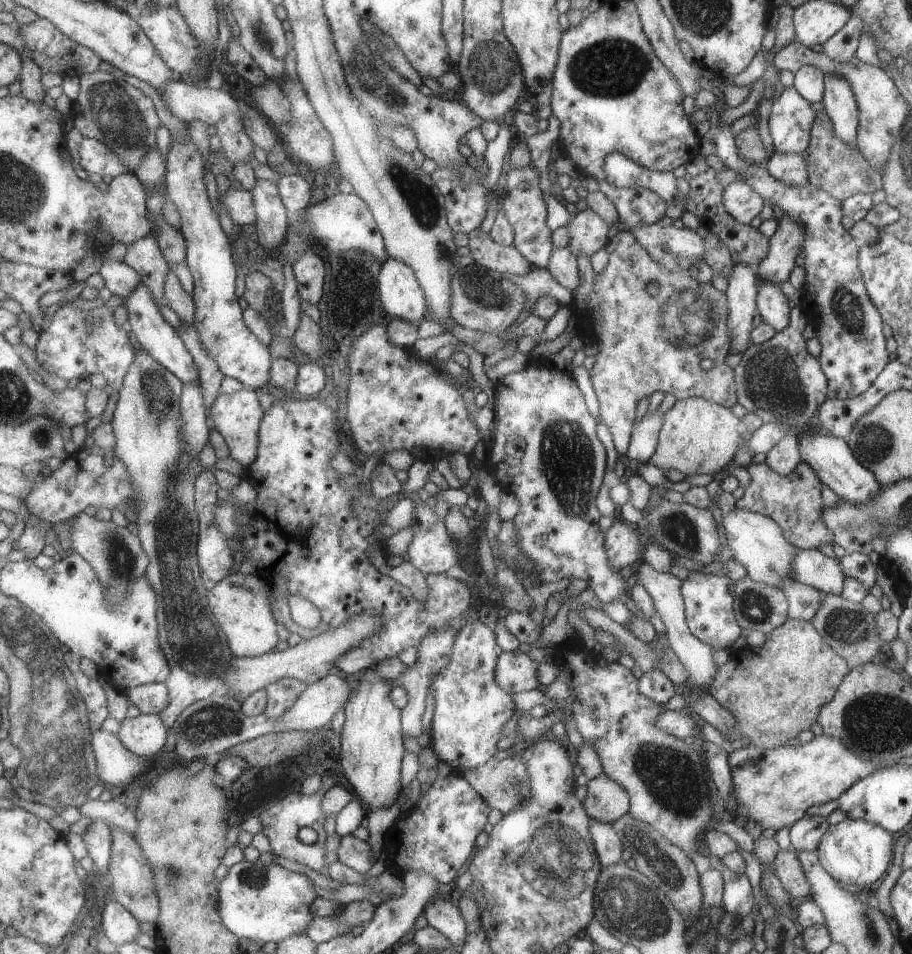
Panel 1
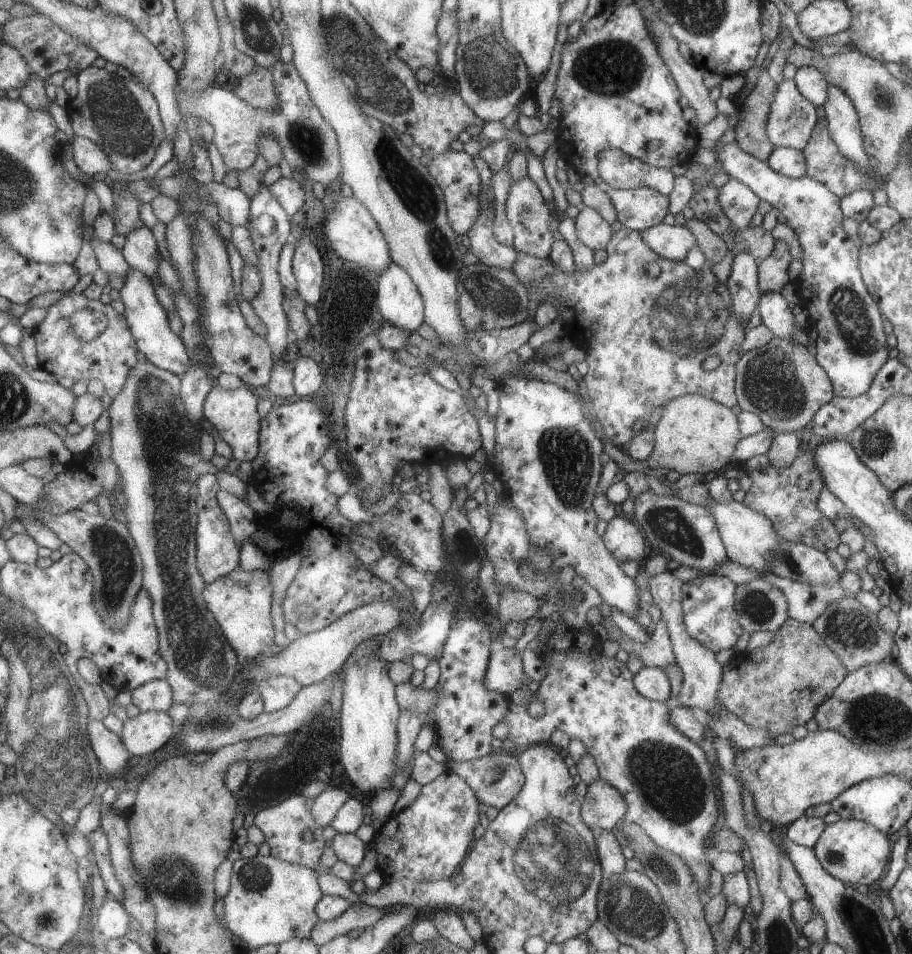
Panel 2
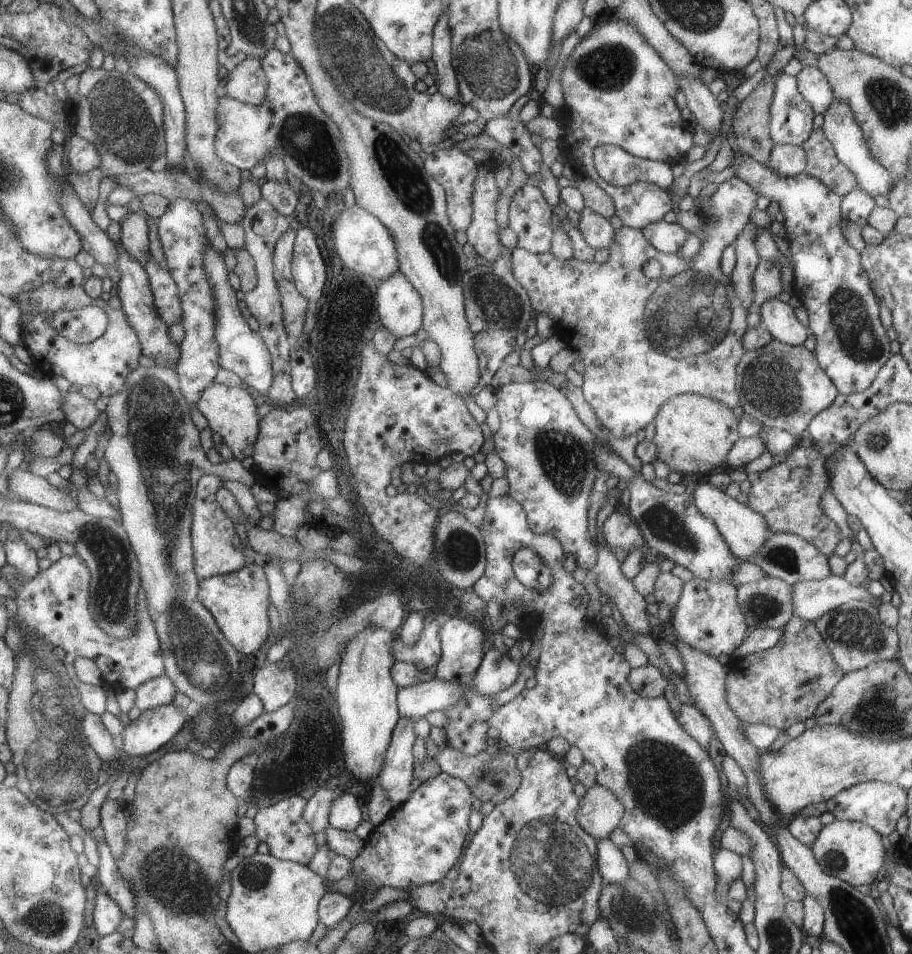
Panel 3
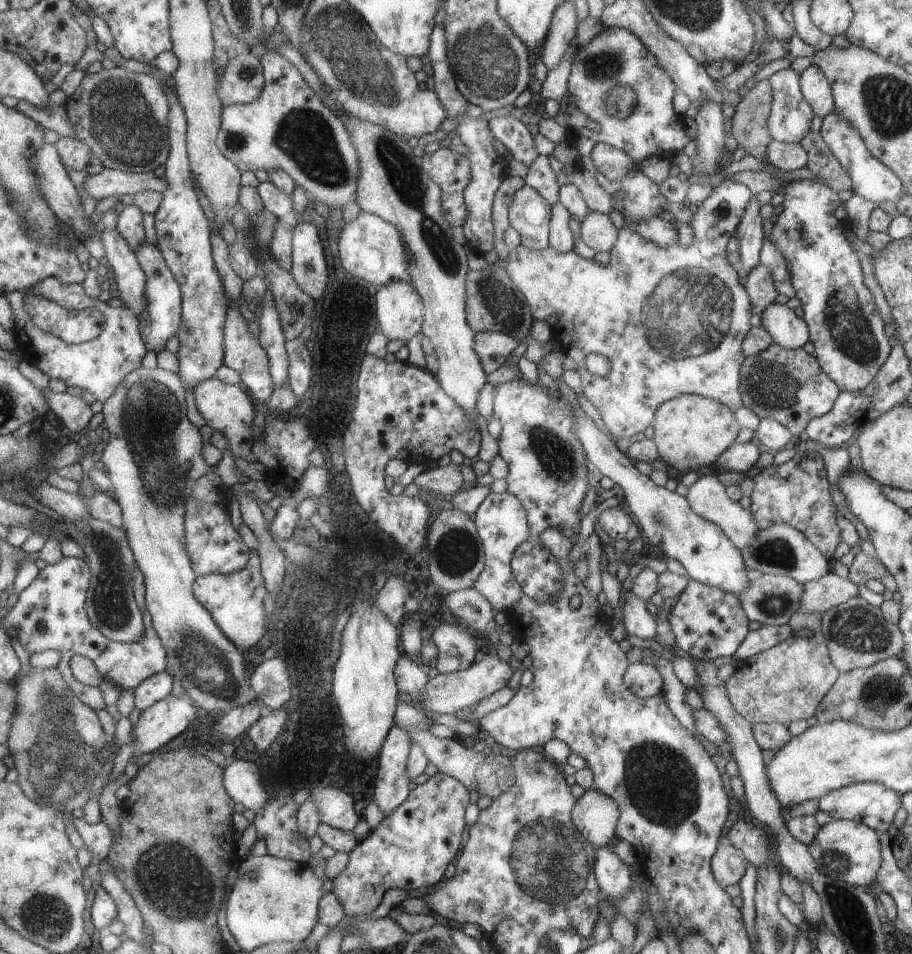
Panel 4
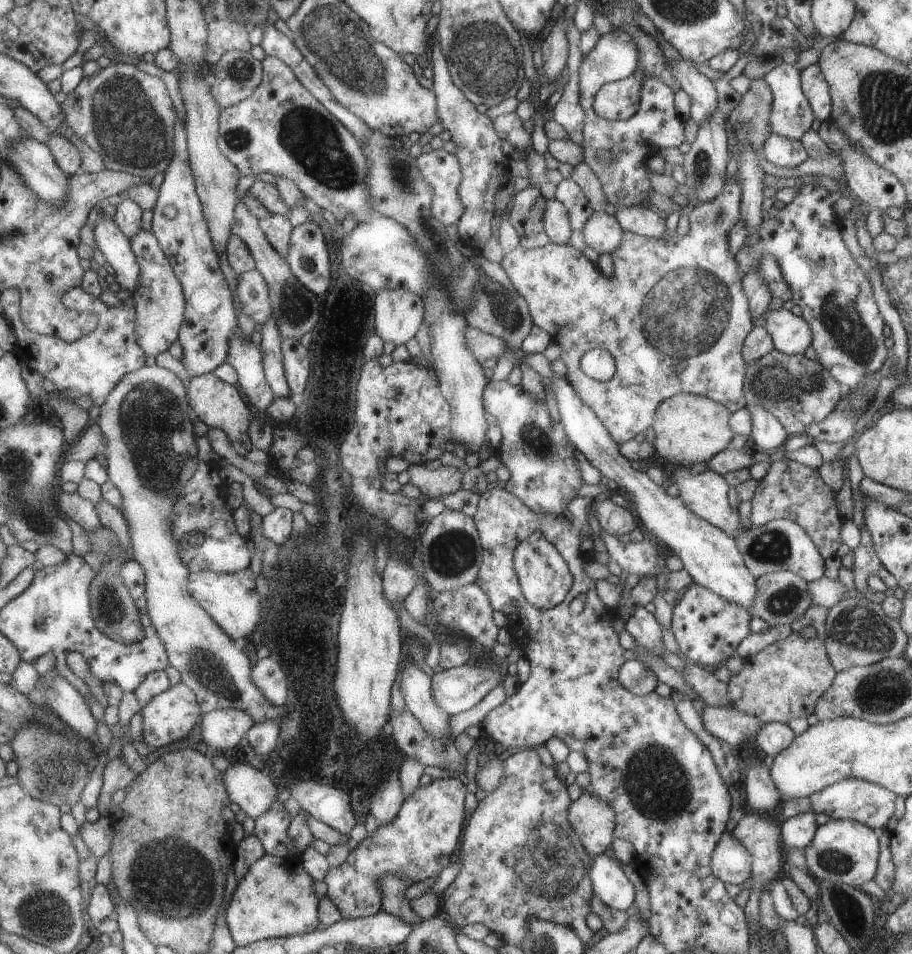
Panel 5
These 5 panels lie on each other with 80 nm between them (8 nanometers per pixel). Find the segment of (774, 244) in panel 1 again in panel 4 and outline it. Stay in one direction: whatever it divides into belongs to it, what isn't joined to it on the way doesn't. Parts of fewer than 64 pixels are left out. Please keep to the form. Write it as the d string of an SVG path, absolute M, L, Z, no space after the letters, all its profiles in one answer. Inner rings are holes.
M761 262L747 273L742 285L748 294L752 314L760 315L778 295L769 268Z

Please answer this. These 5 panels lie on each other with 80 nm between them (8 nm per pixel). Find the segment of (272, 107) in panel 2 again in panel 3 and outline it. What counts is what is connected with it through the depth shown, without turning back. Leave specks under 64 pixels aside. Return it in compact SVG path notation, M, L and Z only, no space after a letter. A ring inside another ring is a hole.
M248 57L229 74L222 91L236 102L259 106L268 99L269 83L263 63Z

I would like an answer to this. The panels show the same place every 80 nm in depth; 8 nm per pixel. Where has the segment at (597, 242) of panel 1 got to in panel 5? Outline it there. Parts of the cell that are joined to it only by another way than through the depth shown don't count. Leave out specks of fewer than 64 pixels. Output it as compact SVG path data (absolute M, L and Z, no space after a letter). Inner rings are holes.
M593 211L587 222L583 224L581 234L585 245L597 254L610 254L621 244L624 231L614 216L604 211Z

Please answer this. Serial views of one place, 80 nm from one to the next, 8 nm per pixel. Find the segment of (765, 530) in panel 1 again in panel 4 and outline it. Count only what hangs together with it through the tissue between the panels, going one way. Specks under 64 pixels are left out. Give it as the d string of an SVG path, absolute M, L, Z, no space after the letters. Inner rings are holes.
M699 475L699 478L687 488L685 500L687 500L689 508L691 508L697 516L716 524L721 528L723 534L727 536L727 540L733 542L733 546L741 551L741 548L745 548L745 546L753 540L753 536L757 534L757 530L760 530L760 528L757 528L757 524L755 524L755 520L753 520L749 509L745 510L738 502L733 502L733 500L727 496L725 490L726 487L717 480L717 476Z

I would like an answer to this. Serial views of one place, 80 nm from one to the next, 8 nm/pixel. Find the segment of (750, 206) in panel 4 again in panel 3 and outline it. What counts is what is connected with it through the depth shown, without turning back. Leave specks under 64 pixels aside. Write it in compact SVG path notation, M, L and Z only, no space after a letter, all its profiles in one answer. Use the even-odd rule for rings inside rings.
M748 222L733 242L736 261L728 276L735 296L738 296L742 306L748 311L752 308L752 276L759 262L753 237L757 227Z

